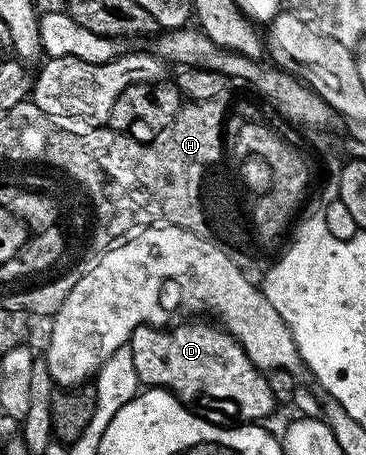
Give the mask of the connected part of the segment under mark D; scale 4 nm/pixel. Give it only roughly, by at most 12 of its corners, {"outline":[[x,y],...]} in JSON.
{"outline":[[217,324],[141,325],[139,382],[214,425],[265,422],[269,379]]}

